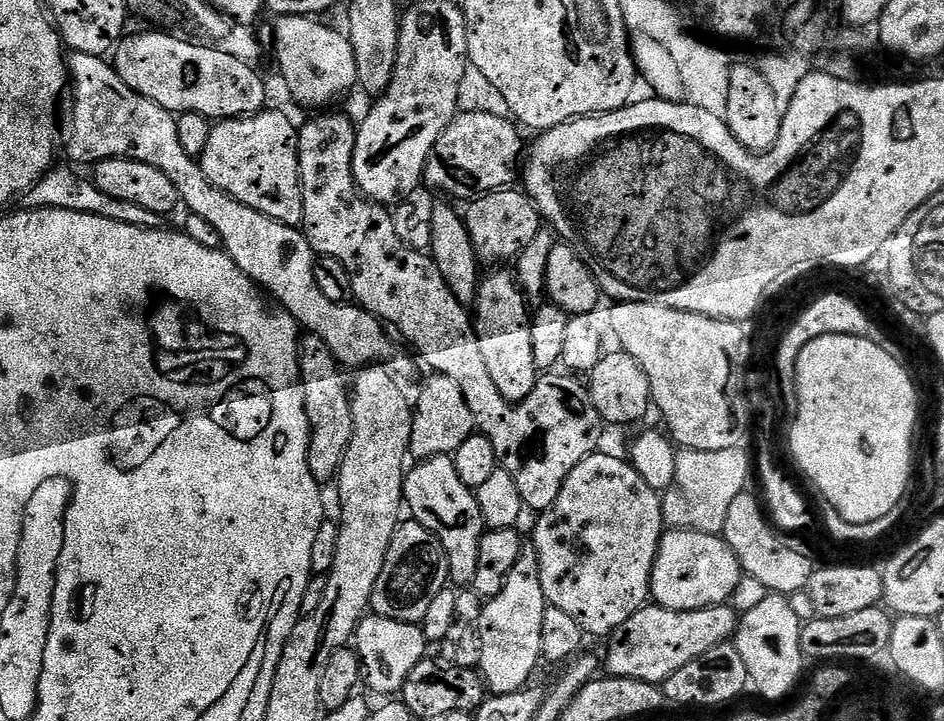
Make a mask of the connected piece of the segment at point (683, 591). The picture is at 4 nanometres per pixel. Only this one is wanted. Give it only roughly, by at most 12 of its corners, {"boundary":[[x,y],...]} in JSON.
{"boundary":[[668,530],[650,596],[675,612],[731,601],[740,563],[723,535]]}

